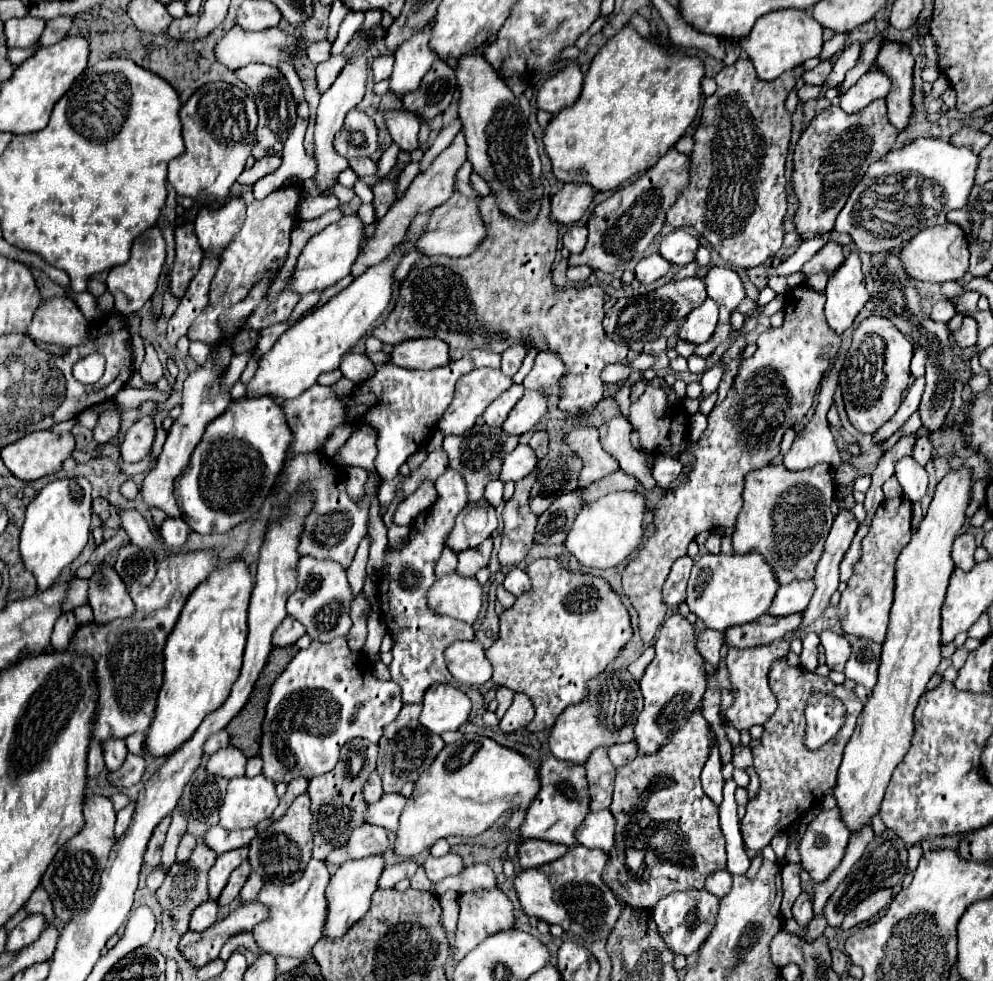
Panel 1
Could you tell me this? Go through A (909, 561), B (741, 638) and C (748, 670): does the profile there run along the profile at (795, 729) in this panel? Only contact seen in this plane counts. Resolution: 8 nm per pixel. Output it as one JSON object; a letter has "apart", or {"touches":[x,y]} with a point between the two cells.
{"A":{"touches":[845,746]},"B":"apart","C":{"touches":[771,689]}}

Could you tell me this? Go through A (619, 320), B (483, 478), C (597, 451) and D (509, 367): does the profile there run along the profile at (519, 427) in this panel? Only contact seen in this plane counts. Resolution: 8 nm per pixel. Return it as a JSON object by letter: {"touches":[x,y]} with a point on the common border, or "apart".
{"A":"apart","B":{"touches":[507,434]},"C":"apart","D":"apart"}

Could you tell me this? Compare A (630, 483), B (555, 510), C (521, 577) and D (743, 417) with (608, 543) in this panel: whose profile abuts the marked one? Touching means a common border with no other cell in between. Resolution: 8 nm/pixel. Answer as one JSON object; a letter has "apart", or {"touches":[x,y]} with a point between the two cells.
{"A":{"touches":[607,494]},"B":{"touches":[572,523]},"C":"apart","D":{"touches":[638,547]}}

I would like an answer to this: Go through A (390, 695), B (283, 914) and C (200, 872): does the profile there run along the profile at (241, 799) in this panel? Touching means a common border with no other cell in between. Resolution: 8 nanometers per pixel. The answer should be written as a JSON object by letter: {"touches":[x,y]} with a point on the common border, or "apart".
{"A":{"touches":[267,778]},"B":"apart","C":"apart"}

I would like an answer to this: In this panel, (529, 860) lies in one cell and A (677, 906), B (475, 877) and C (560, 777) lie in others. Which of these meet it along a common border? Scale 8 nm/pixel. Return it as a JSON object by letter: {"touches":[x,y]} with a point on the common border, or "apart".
{"A":"apart","B":"apart","C":{"touches":[546,840]}}

